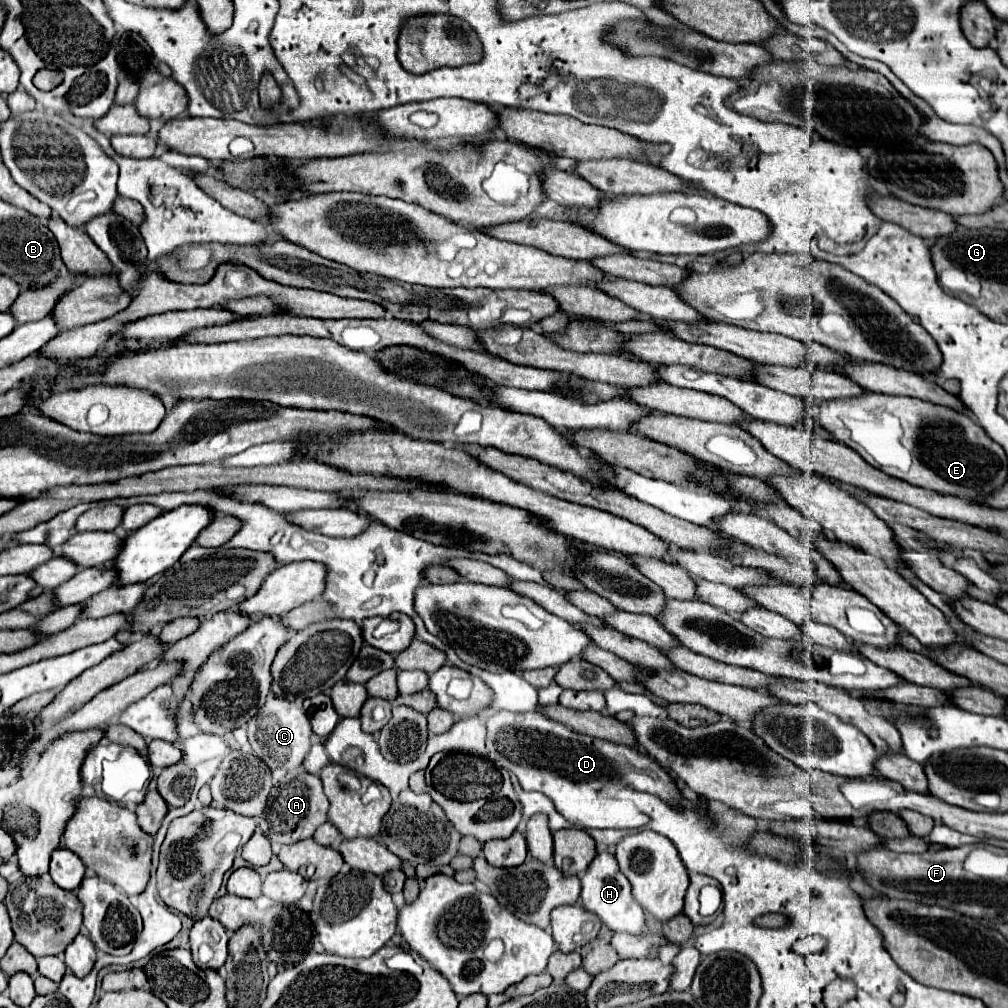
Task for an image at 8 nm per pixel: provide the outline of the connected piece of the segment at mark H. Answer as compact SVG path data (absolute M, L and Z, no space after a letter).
M597 852L593 862L589 864L587 872L581 876L581 902L583 906L597 914L605 926L609 926L615 932L629 932L629 934L641 934L645 932L645 916L643 908L631 894L629 880L621 874L617 860L611 852Z

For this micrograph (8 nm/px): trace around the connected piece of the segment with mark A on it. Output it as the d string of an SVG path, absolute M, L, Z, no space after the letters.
M299 772L291 780L285 780L271 790L267 808L259 820L259 828L273 842L293 844L313 836L315 828L327 820L327 808L329 808L329 800L323 794L321 778L309 772Z

